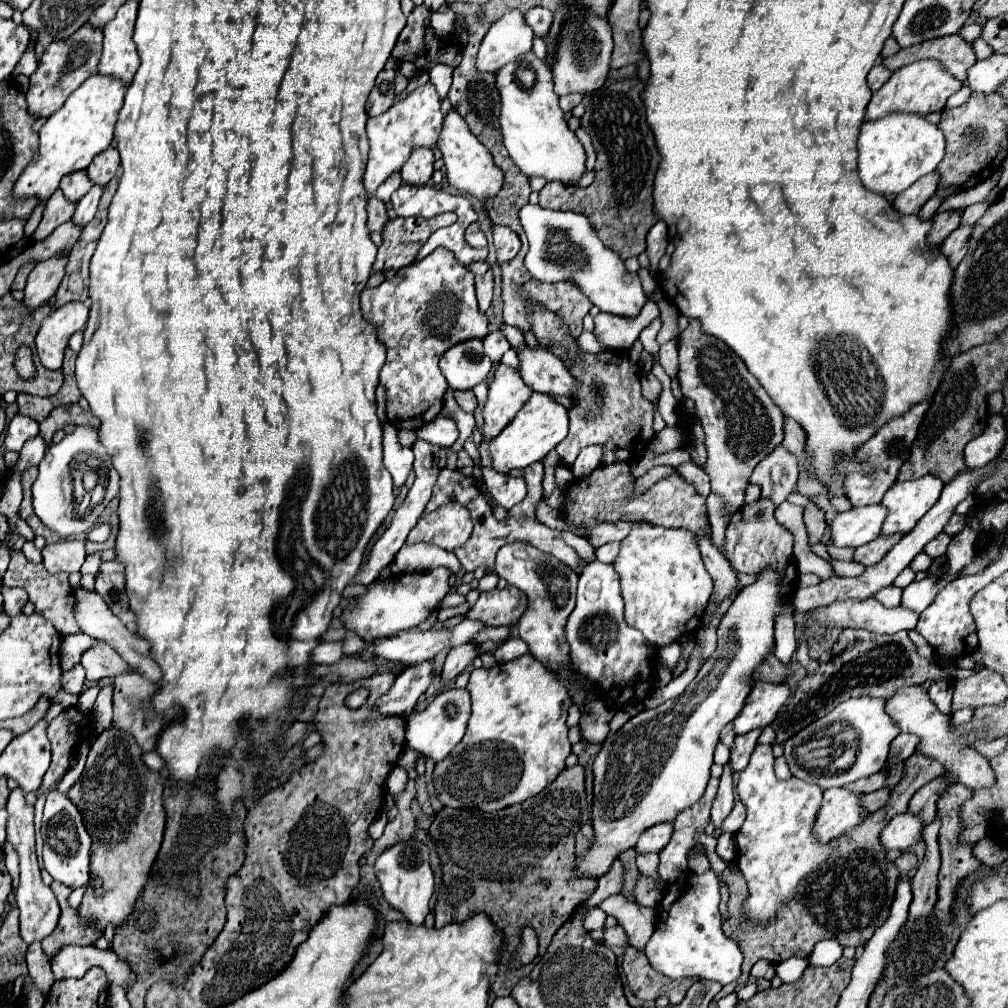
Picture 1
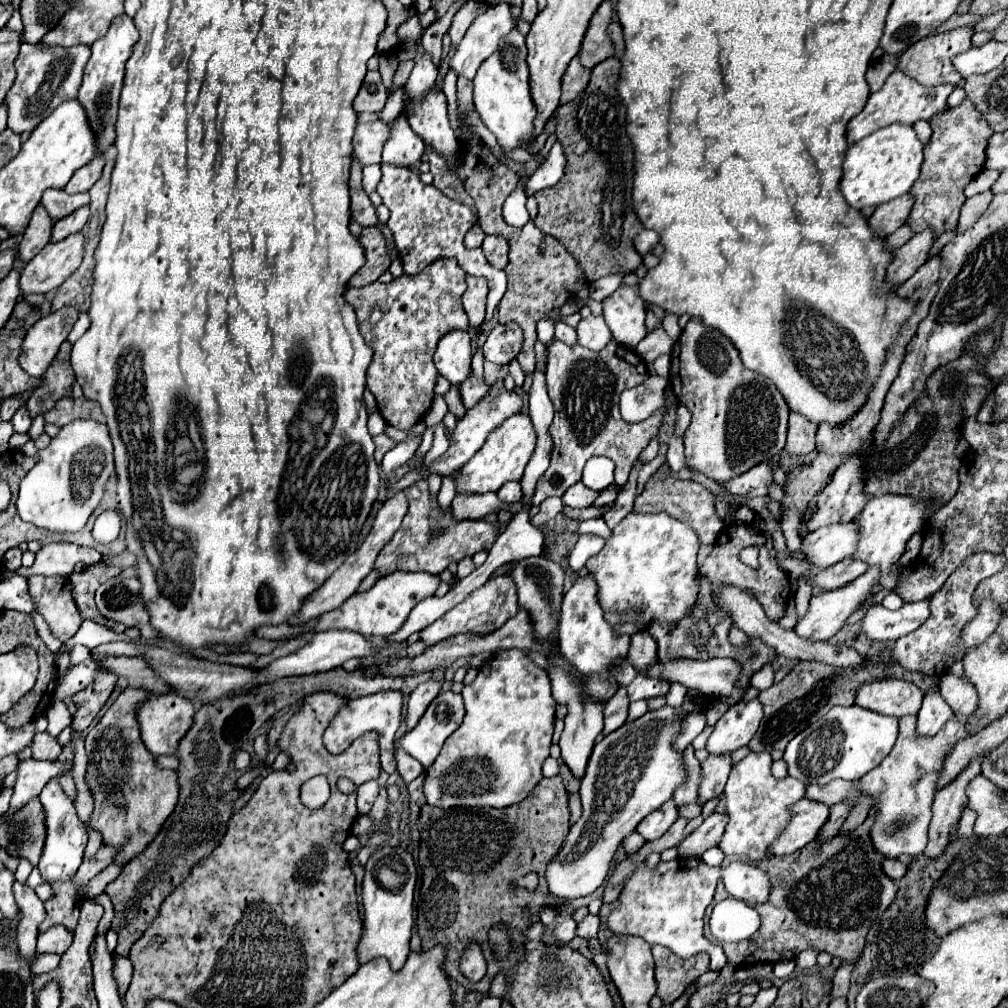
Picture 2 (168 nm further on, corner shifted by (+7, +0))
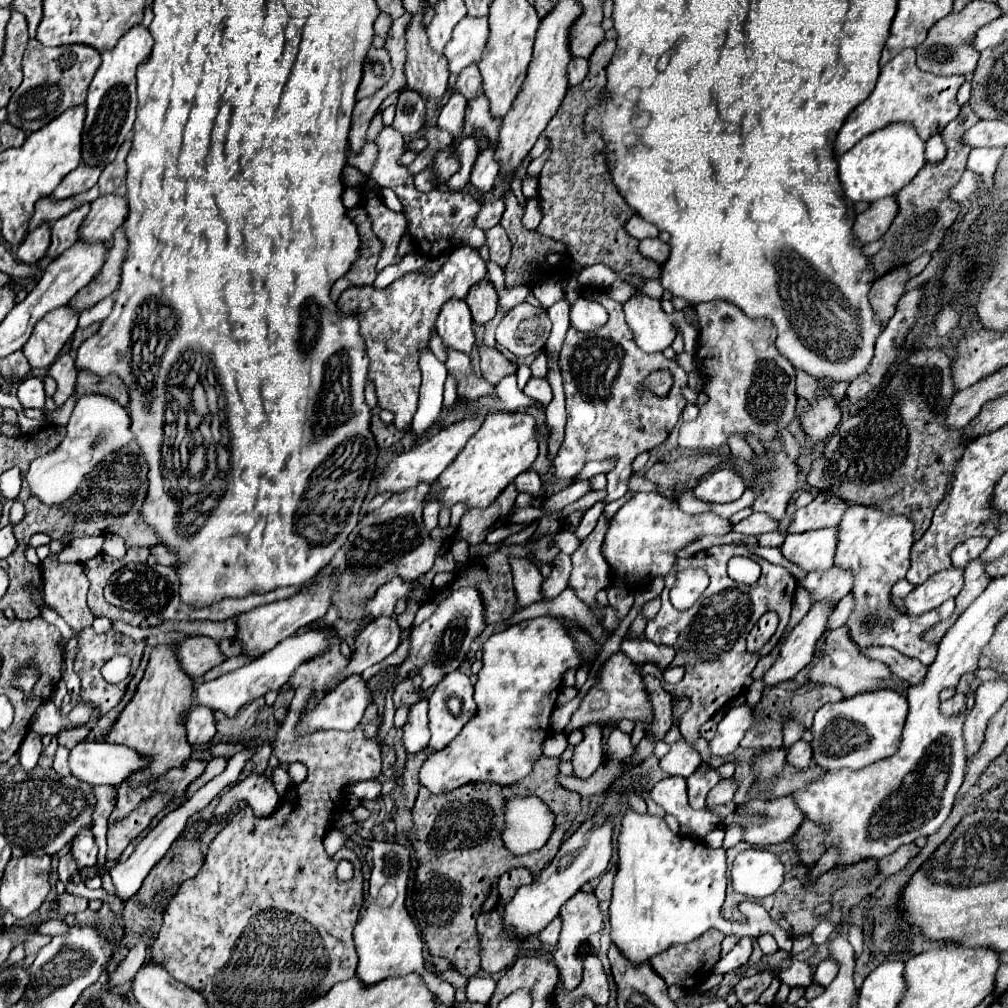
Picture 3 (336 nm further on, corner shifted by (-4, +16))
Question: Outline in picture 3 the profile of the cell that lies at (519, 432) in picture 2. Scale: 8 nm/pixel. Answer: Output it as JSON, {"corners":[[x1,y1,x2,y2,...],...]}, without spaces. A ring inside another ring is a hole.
{"corners":[[495,412,489,414,479,428,479,432,467,442,467,446,461,450,461,454,445,468,445,472,439,476,439,488,437,496,443,506,453,506,457,502,465,502,469,508,485,508,489,506,497,494,515,480,517,474,527,472,531,464,537,458,537,422,529,412]]}

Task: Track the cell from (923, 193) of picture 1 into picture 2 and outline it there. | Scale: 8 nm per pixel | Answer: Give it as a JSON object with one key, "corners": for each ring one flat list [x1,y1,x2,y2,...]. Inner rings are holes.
{"corners":[[898,196,892,200,892,204,882,204,874,210,874,214,868,218,870,230,880,238,896,232,908,218,908,208,912,208,912,196]]}

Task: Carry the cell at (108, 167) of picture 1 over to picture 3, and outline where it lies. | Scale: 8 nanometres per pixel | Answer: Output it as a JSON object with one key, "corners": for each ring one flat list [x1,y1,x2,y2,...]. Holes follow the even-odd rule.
{"corners":[[79,164,79,168,75,168,75,172,69,172,69,176,63,178,63,184,59,184,59,188,55,188,55,192,51,196,53,198,69,198,69,196,89,190,91,186,97,184,101,170,103,168,91,168,87,164]]}

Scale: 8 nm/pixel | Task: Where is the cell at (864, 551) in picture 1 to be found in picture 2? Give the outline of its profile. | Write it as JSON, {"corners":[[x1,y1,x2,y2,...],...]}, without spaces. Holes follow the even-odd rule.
{"corners":[[846,558,840,564,834,564,832,568,826,568,826,570,820,570,818,574,814,574,812,576,812,584,818,586,824,592,826,590,836,590,836,588,842,588,842,586,850,584,860,574,864,574,866,568,868,566,860,564,860,560]]}

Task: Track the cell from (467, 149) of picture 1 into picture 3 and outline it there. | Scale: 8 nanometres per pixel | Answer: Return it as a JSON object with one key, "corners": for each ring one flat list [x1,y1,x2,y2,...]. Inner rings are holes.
{"corners":[[417,12,407,28,407,62,405,62,405,78,407,88,441,102,447,92,449,68,445,56,435,56,429,50,427,32,421,26,423,12]]}

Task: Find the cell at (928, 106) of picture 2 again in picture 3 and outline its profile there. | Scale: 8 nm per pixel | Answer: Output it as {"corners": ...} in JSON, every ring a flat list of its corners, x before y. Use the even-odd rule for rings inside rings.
{"corners":[[905,48,899,52,891,62,887,62,881,68,879,80,871,96,861,102,845,120,843,128,837,134,835,140,835,152,837,156,845,154,849,148,853,148,863,136,891,124,891,122,911,122,917,130,917,134,927,140,935,132,943,130,947,122,951,122,955,116,959,116,961,106,957,104,957,90,965,82,965,76,937,76,929,74,917,68,915,64,915,50]]}

